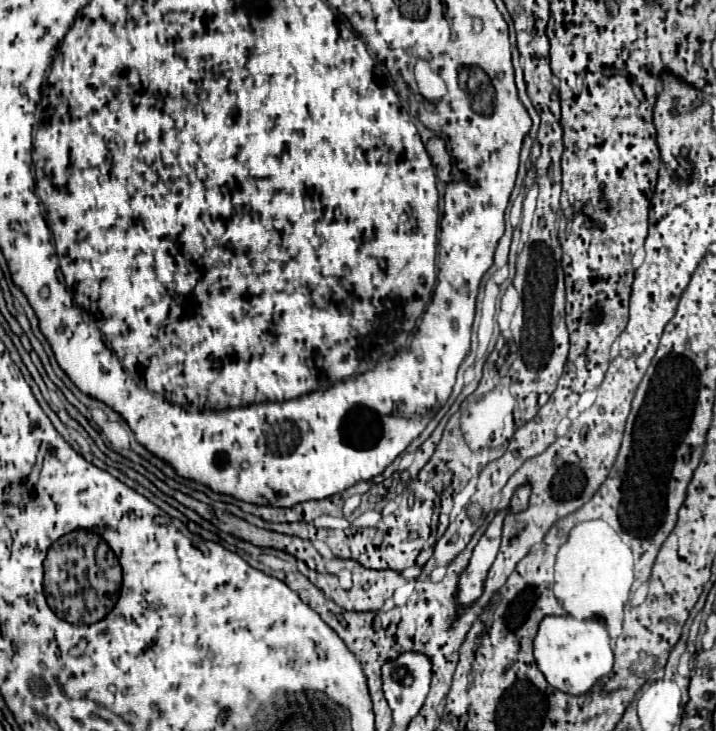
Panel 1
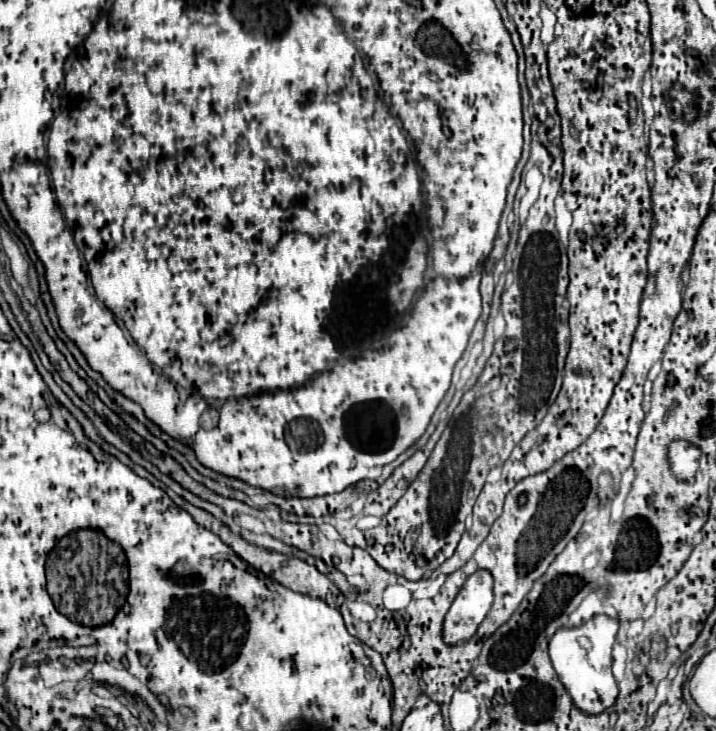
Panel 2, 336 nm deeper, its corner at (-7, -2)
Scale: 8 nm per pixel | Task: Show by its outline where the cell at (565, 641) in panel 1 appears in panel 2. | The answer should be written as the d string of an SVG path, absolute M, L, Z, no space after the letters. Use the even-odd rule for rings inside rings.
M596 615L580 627L560 627L548 643L552 665L570 693L574 705L584 713L596 715L614 705L618 697L618 683L612 675L612 645L618 633L618 619Z

